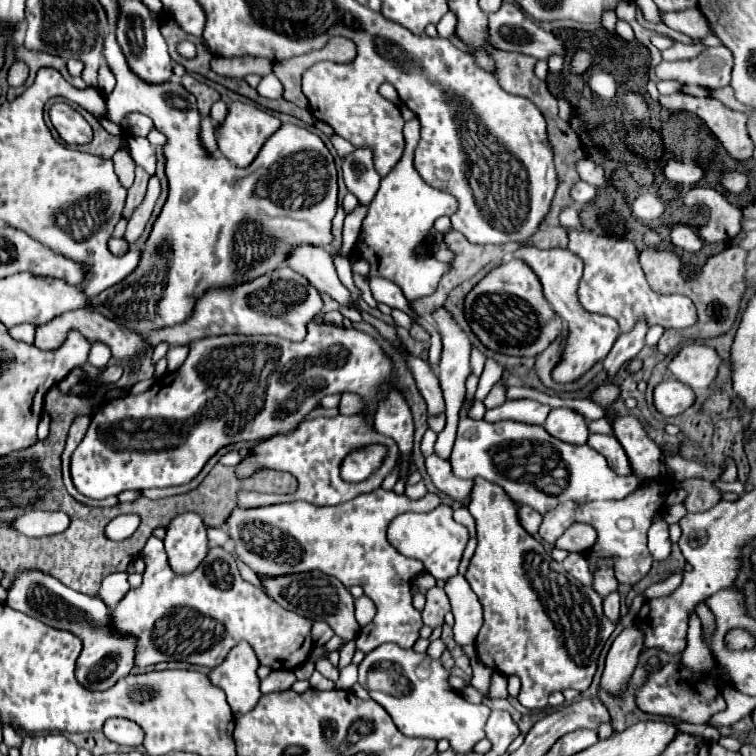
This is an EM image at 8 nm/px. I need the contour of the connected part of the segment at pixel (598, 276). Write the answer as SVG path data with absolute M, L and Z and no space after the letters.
M569 230L569 250L581 256L585 262L585 270L577 288L581 306L587 308L587 312L615 318L621 326L621 332L631 332L639 320L645 320L647 326L659 324L665 330L685 330L697 324L697 308L687 296L663 296L649 288L639 264L639 250L633 242L605 238L593 232Z

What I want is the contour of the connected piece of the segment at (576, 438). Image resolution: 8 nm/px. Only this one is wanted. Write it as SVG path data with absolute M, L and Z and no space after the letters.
M569 408L551 410L545 420L545 430L567 444L585 444L589 436L587 420Z

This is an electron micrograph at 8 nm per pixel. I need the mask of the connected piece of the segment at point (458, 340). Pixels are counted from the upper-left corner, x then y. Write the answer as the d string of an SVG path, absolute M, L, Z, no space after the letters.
M435 308L431 312L439 332L441 332L441 338L443 338L443 358L439 360L439 366L437 366L437 376L439 376L439 386L443 390L443 400L445 400L445 414L447 414L447 426L445 430L439 434L437 438L437 444L435 444L435 454L441 454L441 456L449 456L451 454L451 448L453 448L453 442L455 442L455 432L457 432L457 420L459 420L459 404L463 402L463 396L465 396L465 378L469 376L471 368L469 368L469 352L471 352L471 342L469 342L469 336L463 328L459 328L459 324L455 322L453 314L447 310L447 308Z

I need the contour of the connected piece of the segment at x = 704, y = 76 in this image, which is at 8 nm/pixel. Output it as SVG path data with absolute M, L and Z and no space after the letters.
M715 46L715 48L705 48L697 58L691 60L661 60L659 66L655 66L655 74L659 80L677 80L681 84L695 84L701 88L723 88L731 82L731 68L733 68L733 56L731 52L727 52L727 48L723 46Z

